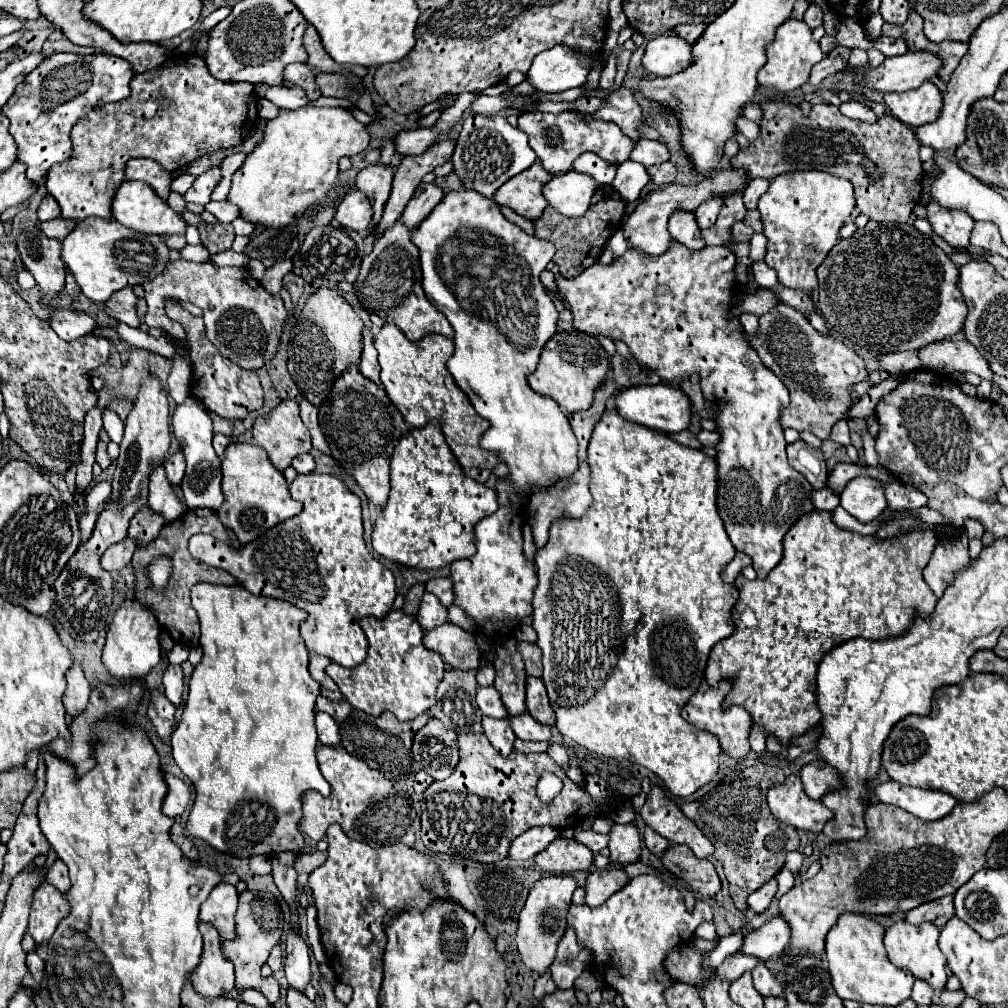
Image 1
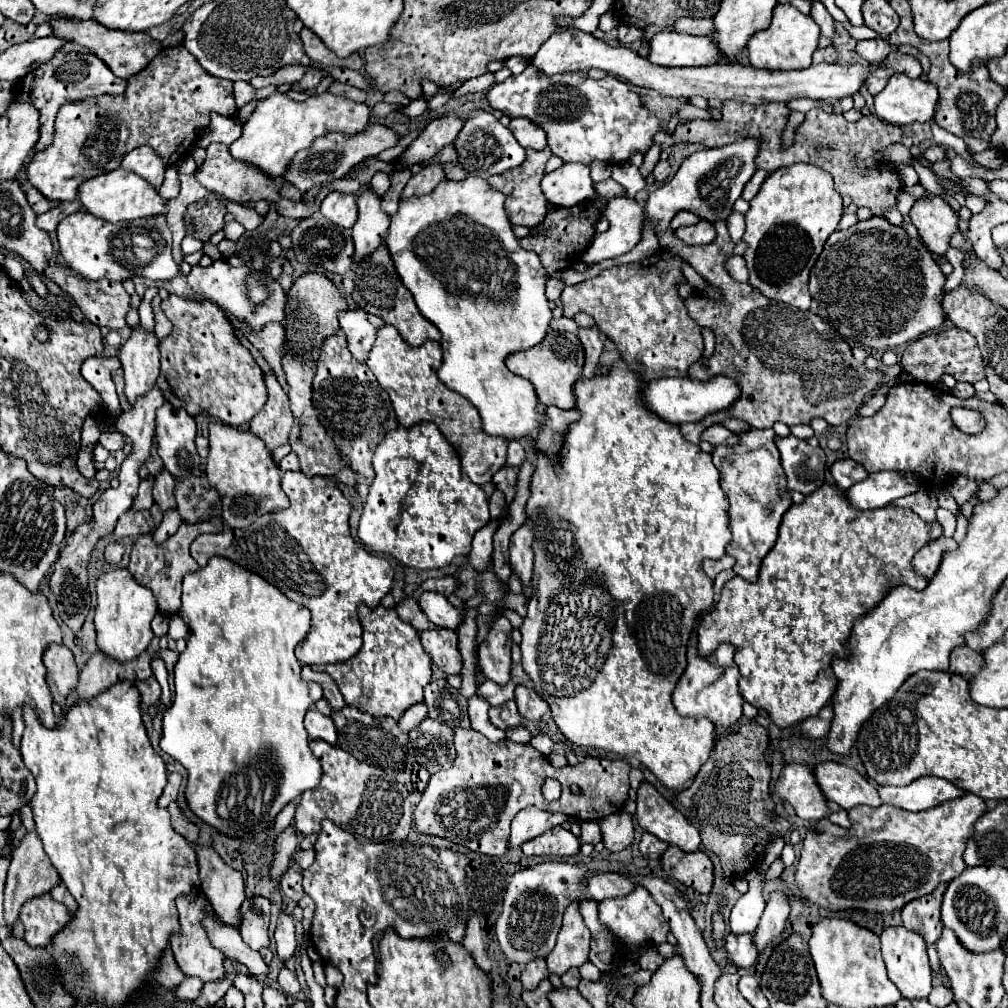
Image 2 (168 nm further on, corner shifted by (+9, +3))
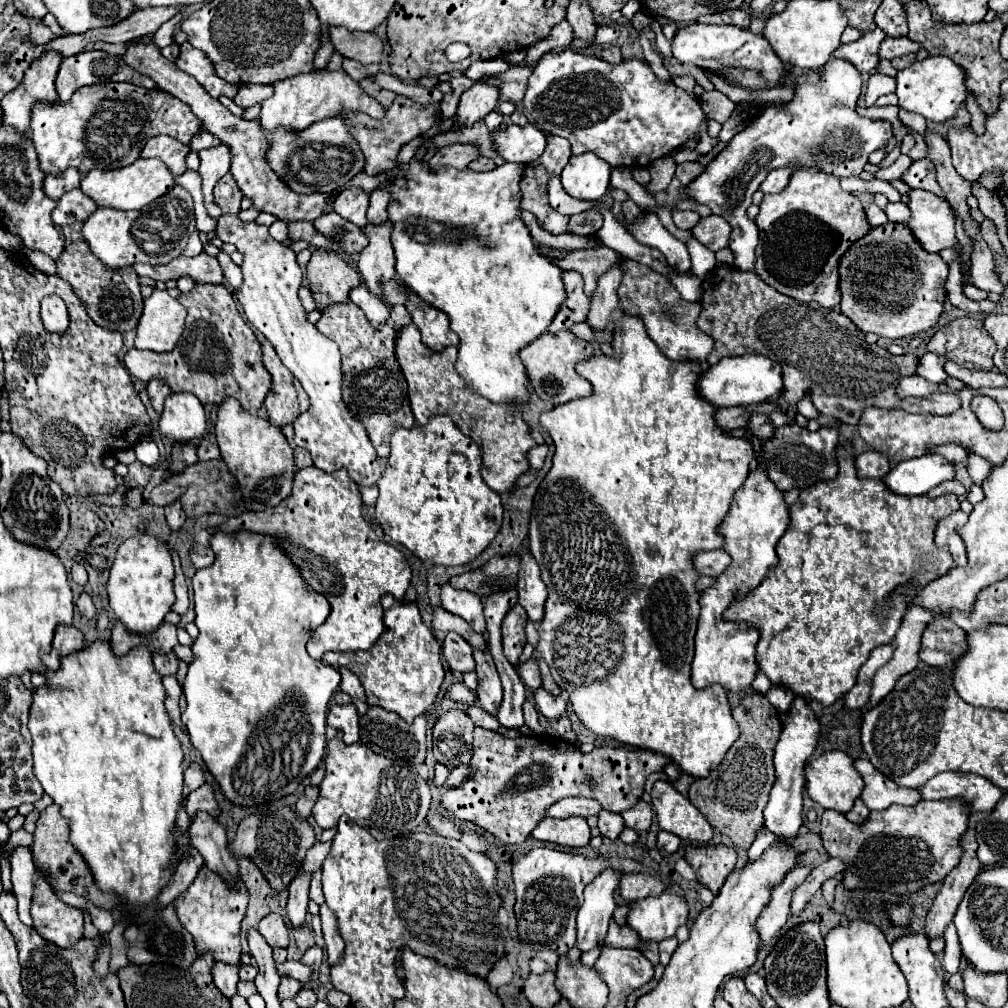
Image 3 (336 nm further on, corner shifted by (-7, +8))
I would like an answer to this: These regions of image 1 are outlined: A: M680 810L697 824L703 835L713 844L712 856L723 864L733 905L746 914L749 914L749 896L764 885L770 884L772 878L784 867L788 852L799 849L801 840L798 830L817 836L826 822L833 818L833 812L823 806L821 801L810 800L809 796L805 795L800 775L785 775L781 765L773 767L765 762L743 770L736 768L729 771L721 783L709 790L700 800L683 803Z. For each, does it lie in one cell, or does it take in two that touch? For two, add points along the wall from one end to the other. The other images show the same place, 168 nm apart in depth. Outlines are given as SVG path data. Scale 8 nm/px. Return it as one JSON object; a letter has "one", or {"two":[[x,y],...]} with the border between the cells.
{"A":{"two":[[786,775],[781,783],[776,783],[766,792],[765,798],[773,818],[797,830]]}}

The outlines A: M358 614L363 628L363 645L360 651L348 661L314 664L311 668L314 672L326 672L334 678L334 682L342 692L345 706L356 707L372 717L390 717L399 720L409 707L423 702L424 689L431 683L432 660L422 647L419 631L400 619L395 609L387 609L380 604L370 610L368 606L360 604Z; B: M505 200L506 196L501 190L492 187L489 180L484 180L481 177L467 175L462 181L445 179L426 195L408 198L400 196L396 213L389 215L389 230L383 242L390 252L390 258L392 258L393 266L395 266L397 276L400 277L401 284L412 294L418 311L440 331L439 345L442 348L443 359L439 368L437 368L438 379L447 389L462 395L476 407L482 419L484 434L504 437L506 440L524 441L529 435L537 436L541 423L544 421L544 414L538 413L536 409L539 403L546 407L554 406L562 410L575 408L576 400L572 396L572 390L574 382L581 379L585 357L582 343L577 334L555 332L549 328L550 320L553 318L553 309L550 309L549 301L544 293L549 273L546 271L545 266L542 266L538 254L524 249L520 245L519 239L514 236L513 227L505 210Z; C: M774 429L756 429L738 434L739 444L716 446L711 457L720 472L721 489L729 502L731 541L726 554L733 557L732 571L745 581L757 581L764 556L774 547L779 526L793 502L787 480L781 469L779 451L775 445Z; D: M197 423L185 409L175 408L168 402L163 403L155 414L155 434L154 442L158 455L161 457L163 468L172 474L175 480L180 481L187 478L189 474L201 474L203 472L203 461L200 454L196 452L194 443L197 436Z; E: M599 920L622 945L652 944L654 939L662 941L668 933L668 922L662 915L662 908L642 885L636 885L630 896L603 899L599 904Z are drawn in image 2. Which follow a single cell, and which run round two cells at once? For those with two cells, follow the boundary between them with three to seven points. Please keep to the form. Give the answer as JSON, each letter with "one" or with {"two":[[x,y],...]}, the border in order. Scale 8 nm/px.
{"A":"one","B":{"two":[[550,329],[538,344],[514,351],[504,359],[514,373],[529,382],[539,402]]},"C":"one","D":"one","E":"one"}

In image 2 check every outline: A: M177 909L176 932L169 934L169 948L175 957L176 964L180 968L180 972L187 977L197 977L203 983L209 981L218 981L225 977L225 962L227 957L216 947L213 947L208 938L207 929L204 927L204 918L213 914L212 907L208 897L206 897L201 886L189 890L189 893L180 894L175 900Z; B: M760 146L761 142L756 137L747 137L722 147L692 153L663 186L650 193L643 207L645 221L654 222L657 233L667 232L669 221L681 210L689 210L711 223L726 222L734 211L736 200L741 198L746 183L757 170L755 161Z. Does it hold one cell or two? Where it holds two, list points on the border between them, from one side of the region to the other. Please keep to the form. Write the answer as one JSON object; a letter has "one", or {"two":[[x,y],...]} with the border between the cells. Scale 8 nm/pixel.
{"A":"one","B":"one"}

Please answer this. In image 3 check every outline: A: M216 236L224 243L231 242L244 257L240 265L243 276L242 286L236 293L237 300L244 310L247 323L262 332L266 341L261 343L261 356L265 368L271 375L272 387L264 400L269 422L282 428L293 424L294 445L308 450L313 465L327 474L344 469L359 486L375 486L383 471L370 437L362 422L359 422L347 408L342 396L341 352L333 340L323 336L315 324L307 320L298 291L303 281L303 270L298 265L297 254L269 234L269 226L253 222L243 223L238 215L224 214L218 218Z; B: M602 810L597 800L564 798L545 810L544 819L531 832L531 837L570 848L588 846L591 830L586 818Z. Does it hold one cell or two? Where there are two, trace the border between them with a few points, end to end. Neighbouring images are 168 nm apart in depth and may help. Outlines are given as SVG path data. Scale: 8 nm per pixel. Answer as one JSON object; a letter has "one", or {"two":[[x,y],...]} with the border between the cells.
{"A":{"two":[[266,340],[279,359],[297,379],[308,397],[309,405],[295,419],[294,423]]},"B":{"two":[[544,818],[563,818],[569,815],[578,815],[585,818]]}}

